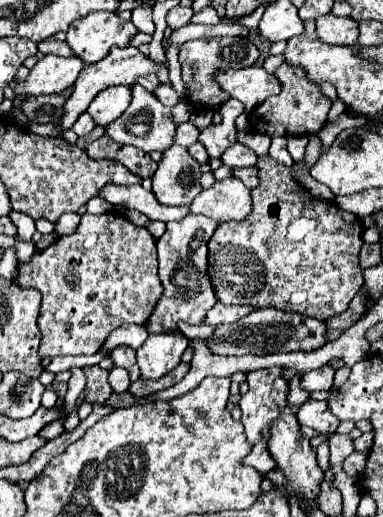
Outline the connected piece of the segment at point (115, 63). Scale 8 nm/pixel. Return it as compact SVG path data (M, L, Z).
M127 46L127 48L111 48L111 52L99 60L97 64L89 64L85 66L85 70L79 74L77 82L73 84L73 94L71 98L65 102L65 114L61 118L61 128L67 130L73 126L73 122L77 120L79 114L83 114L87 110L87 106L91 104L91 100L105 88L111 88L111 86L133 86L137 82L137 78L141 76L147 76L147 74L155 74L163 68L163 64L159 62L153 62L149 56L141 54L139 48L133 48L133 46Z

